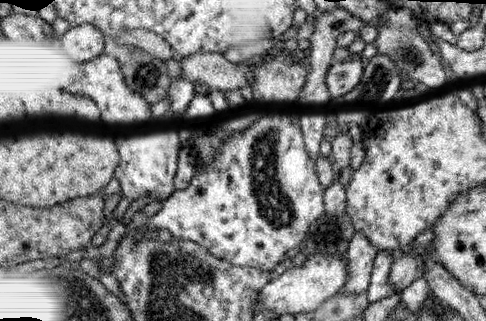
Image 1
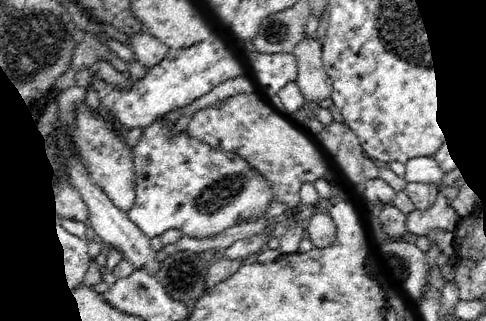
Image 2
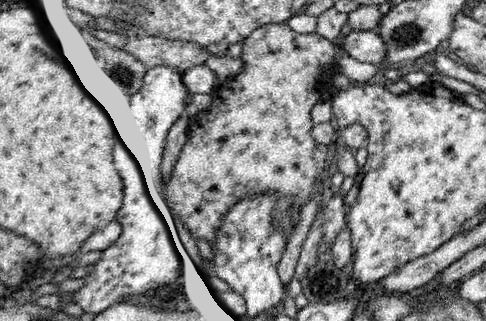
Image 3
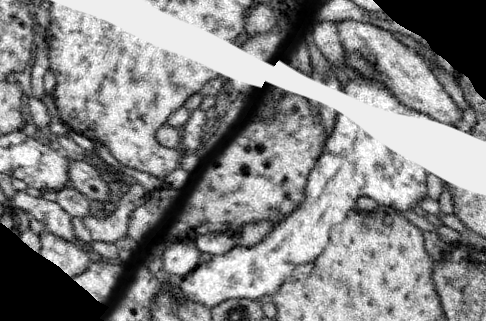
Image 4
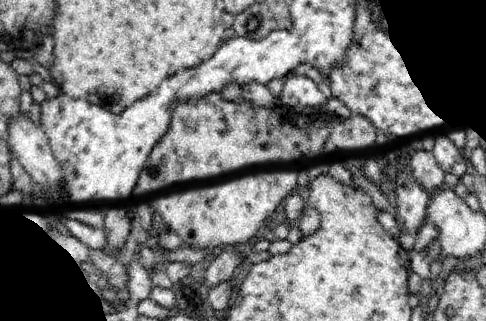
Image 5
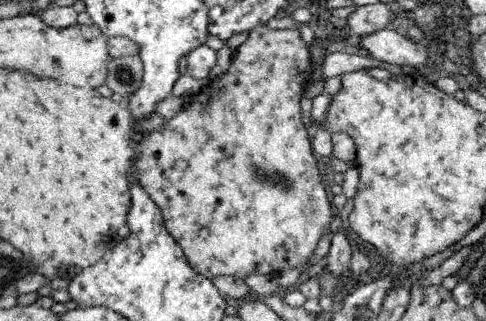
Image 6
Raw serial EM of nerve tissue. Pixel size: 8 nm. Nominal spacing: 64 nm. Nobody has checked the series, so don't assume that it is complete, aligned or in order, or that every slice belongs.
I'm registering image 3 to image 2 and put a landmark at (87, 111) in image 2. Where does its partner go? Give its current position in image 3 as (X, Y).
(127, 301)

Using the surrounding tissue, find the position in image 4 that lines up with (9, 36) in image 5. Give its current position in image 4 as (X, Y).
(485, 262)

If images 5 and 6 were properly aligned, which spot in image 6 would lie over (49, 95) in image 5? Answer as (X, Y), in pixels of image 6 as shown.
(74, 284)

